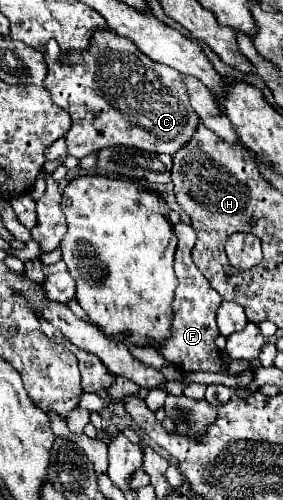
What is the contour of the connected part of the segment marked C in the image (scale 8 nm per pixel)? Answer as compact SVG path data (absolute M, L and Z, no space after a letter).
M95 30L89 40L89 48L83 52L63 52L55 40L49 40L45 44L43 58L47 64L43 86L49 90L53 102L67 110L71 116L71 128L65 134L65 140L67 152L75 158L83 158L109 146L127 146L173 156L175 150L179 150L179 146L183 146L193 136L195 126L199 124L199 116L189 104L181 74L143 56L143 52L139 52L139 48L131 40L111 30Z

